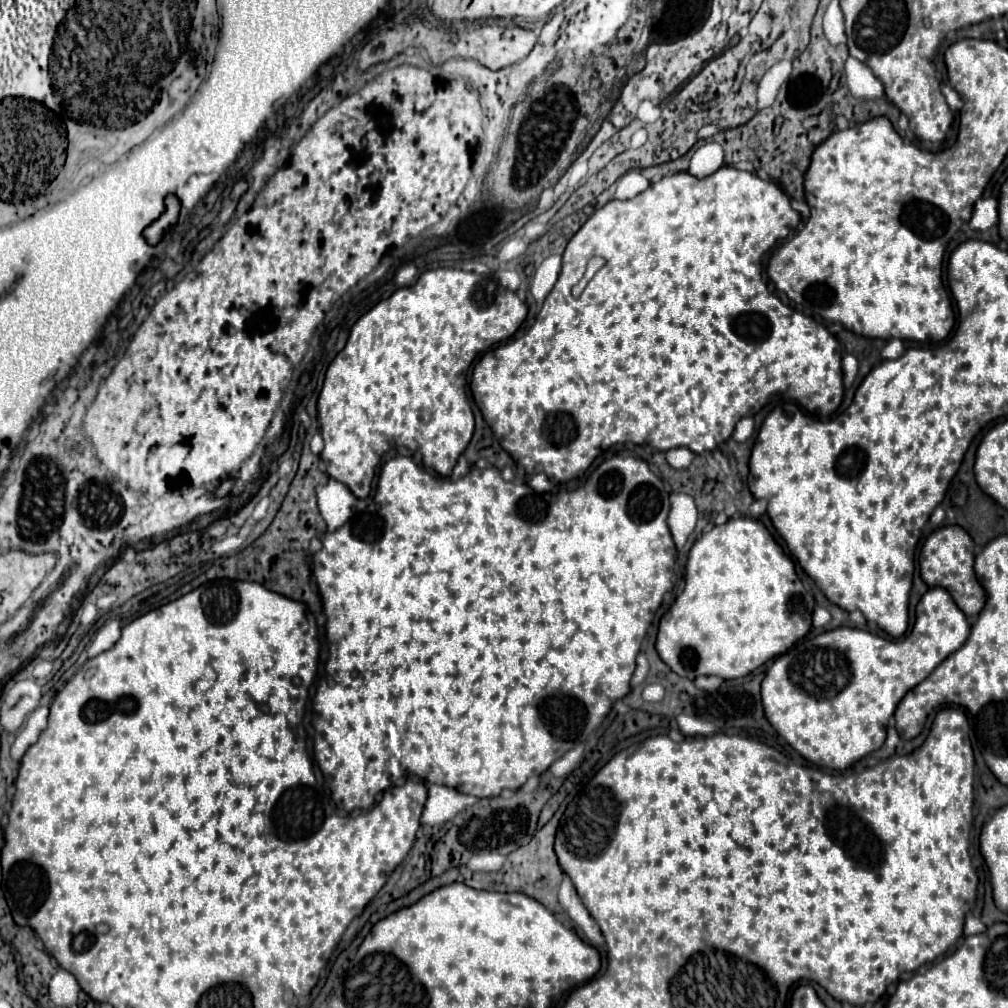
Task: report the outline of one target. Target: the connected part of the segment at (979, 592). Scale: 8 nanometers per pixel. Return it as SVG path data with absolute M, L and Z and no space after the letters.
M941 526L937 528L923 544L919 552L919 568L921 568L921 578L933 588L941 586L945 588L957 606L967 614L967 616L979 616L979 610L987 604L987 592L983 586L979 586L979 580L975 578L973 570L973 560L975 560L975 544L971 536L961 528L961 526Z

